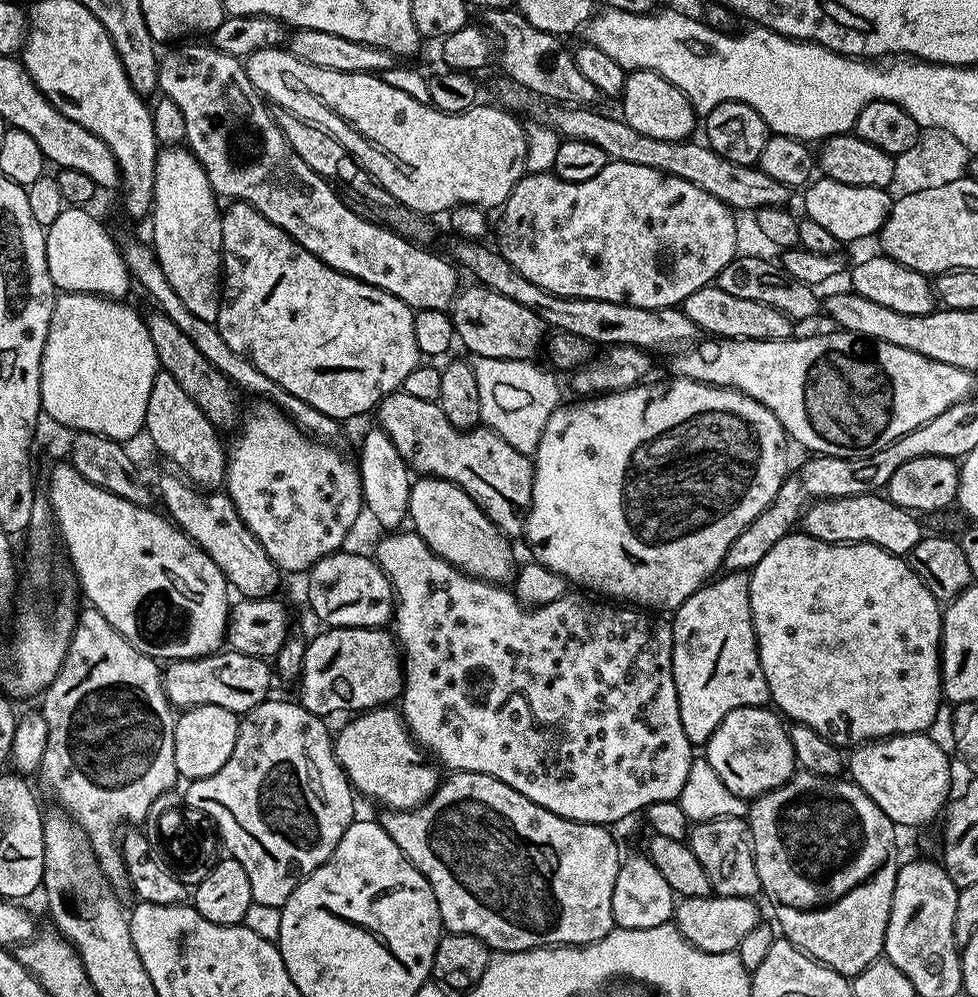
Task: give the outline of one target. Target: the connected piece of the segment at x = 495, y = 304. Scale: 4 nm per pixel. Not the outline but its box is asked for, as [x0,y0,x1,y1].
[450,286,546,361]

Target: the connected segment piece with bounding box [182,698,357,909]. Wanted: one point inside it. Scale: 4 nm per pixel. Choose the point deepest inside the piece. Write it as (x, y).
(280, 806)

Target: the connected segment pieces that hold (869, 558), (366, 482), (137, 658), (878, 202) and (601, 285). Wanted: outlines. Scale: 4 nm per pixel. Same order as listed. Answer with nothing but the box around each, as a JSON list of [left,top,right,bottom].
[[748,534,944,746],[358,426,414,530],[38,606,178,890],[803,178,893,242],[495,160,738,308]]

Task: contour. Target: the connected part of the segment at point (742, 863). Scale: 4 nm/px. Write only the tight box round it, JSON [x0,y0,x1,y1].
[686,816,760,898]

